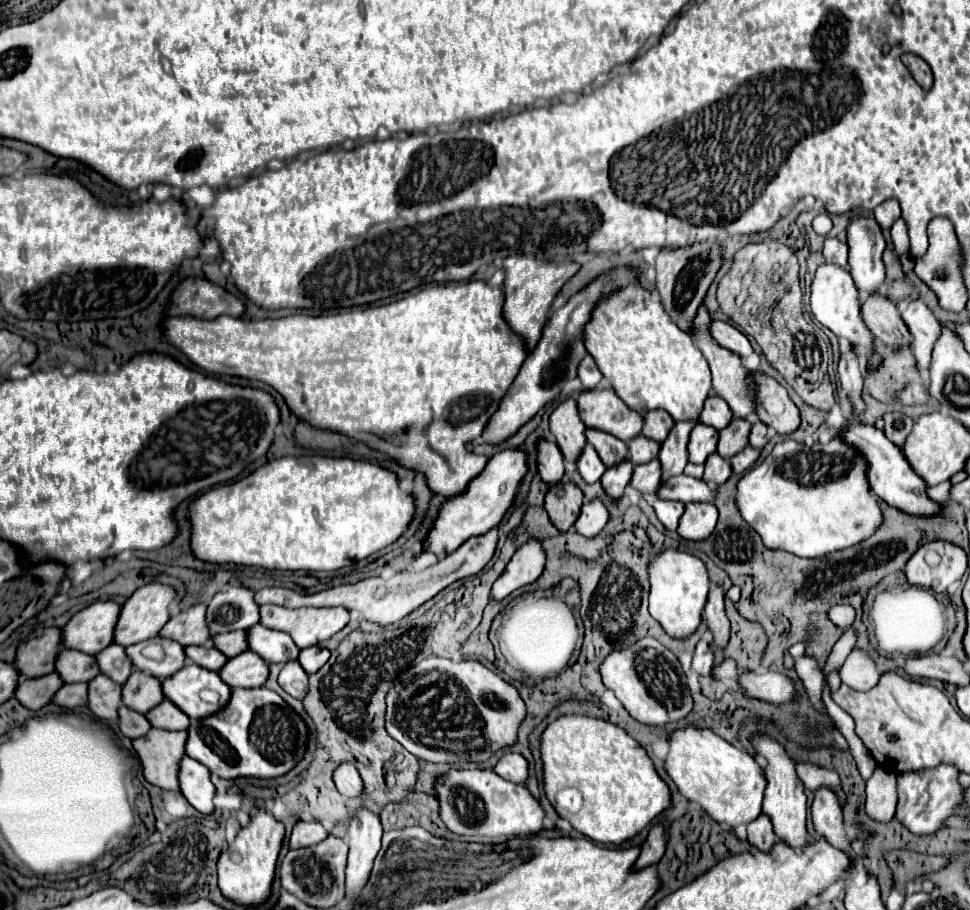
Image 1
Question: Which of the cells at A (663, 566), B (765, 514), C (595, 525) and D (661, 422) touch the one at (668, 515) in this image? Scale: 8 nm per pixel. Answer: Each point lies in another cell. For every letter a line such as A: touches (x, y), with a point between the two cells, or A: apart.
A: apart
B: apart
C: apart
D: apart

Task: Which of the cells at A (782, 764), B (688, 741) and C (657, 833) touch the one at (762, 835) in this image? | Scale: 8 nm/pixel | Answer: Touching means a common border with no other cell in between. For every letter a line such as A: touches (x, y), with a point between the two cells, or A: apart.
A: touches (771, 824)
B: touches (755, 818)
C: apart

